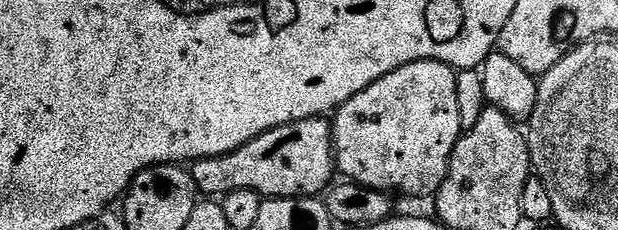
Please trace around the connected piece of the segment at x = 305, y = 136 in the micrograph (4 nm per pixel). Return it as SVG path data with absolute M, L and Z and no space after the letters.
M311 117L267 129L233 153L191 162L190 172L192 182L204 195L223 195L245 189L259 193L264 199L316 197L323 194L333 180L332 127L324 117Z

